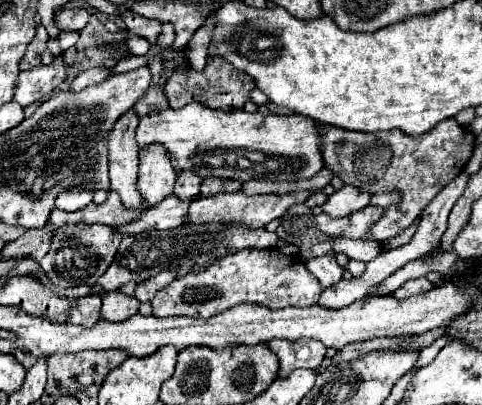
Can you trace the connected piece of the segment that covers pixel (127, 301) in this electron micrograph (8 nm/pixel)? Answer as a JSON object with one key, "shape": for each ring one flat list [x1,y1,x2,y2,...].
{"shape":[[119,291,105,293,101,315,107,321,125,321,139,311,139,301,133,295,121,295]]}

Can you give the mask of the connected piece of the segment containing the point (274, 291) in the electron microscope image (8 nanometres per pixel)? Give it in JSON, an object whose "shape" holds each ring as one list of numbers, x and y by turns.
{"shape":[[243,249,235,255,221,257,199,273,187,273,177,277,167,287,159,289,153,297,155,317,213,317,239,303,257,303,269,309,283,307,311,307,319,301,321,285,307,271,299,257,283,255,279,249]]}

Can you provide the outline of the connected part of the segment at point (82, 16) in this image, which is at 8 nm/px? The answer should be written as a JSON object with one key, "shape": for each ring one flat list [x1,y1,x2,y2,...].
{"shape":[[71,7,71,9,57,11,53,19,55,19,55,25,59,31,83,31,83,27,89,21,89,11]]}

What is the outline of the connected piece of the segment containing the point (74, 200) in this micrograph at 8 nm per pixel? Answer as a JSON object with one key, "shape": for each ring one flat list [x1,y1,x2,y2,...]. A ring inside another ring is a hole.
{"shape":[[73,189,73,191,65,191,65,193,57,195,55,207,61,211,79,211,85,205,89,205,91,201,93,201,93,191]]}

